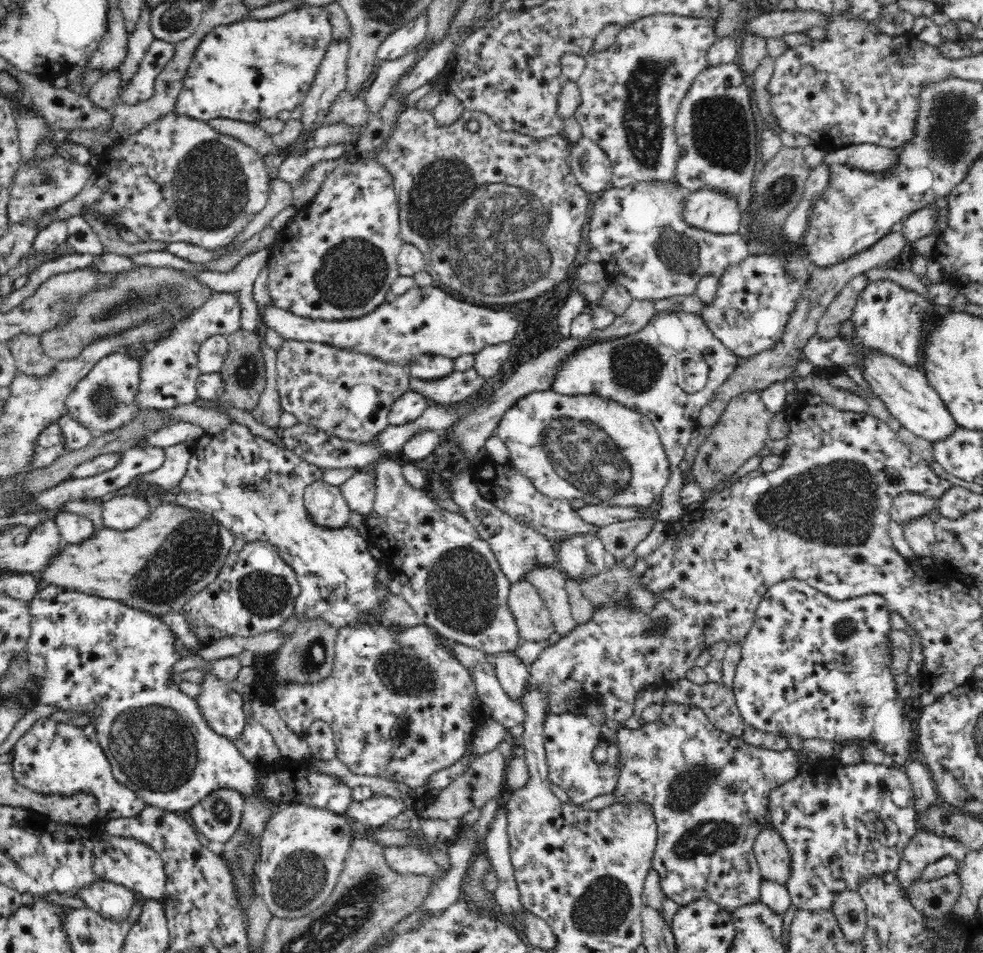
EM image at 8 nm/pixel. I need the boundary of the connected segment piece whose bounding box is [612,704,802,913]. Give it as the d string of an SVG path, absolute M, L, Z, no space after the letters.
M674 705L666 707L666 712L657 722L645 723L636 730L628 730L626 727L618 730L616 733L616 745L618 745L619 764L618 764L618 782L612 792L614 795L614 803L628 803L630 805L638 805L646 803L650 806L650 812L654 815L654 823L656 823L656 848L652 856L653 867L660 875L660 886L666 897L672 899L679 906L686 906L695 900L710 899L718 906L731 913L738 906L744 906L750 902L756 902L760 899L760 882L764 879L759 871L759 865L755 859L753 844L755 838L764 829L774 829L769 815L769 796L770 793L779 786L785 785L796 777L802 762L799 760L798 754L794 749L786 749L783 751L770 750L768 747L760 747L748 744L741 738L735 737L730 733L721 731L714 726L702 709L698 707L688 707L686 705Z

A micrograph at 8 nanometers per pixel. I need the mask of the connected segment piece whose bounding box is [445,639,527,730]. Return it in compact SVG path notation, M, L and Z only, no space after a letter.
M446 639L455 657L473 670L473 679L479 698L489 708L489 717L500 723L506 730L517 724L524 724L527 714L518 700L512 700L502 688L495 673L491 657L480 650L473 649L459 642Z

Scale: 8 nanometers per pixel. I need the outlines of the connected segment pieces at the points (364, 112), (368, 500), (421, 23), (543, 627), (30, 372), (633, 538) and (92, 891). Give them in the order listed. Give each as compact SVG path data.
M342 90L338 98L328 106L326 116L322 120L322 126L344 123L351 127L365 125L370 119L366 103L362 101L361 96L354 96L348 90Z
M357 470L357 473L340 484L339 488L343 500L346 501L346 505L351 512L362 516L372 512L375 495L377 494L375 478L372 478L372 475Z
M420 16L398 28L381 43L376 58L381 62L398 60L427 39L427 16Z
M524 581L511 583L507 602L519 636L528 642L548 642L556 631L551 613L546 608L537 588Z
M18 335L7 342L16 361L17 372L30 377L47 377L55 369L55 361L42 351L38 335Z
M628 520L598 528L595 533L603 543L610 560L623 560L635 554L635 549L654 527L655 520Z
M98 880L78 893L86 906L112 921L126 921L136 904L134 891L120 883Z

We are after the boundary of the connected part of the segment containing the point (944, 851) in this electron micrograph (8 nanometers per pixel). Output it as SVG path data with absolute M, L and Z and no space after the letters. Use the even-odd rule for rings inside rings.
M922 829L917 830L909 845L903 850L902 861L896 870L902 890L907 893L926 866L944 857L956 859L958 874L966 853L964 845L956 839L926 833Z

